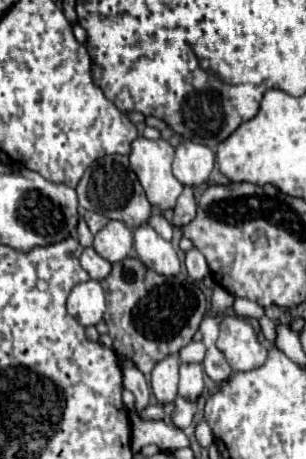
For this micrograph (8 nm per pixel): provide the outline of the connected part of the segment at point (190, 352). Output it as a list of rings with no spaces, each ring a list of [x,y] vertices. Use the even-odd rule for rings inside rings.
[[[192,342],[192,344],[184,346],[178,352],[178,356],[180,356],[182,364],[190,364],[190,362],[202,362],[204,360],[204,352],[206,352],[206,346],[202,342]]]

